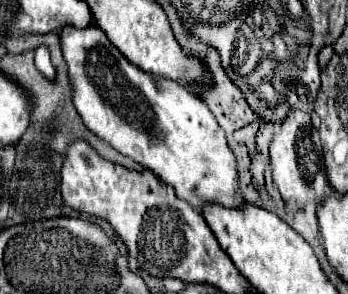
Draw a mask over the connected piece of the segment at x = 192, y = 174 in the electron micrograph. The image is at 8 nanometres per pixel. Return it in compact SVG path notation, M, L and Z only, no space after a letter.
M63 26L59 30L61 52L69 68L69 82L73 90L73 104L83 118L85 126L109 142L117 152L143 164L143 168L153 170L161 180L175 186L177 194L187 200L193 208L201 210L203 202L219 202L225 206L237 206L237 164L235 156L227 146L225 132L217 124L215 116L209 112L207 104L193 94L185 84L171 78L155 80L153 74L131 64L107 38L107 34L97 26L73 28Z

